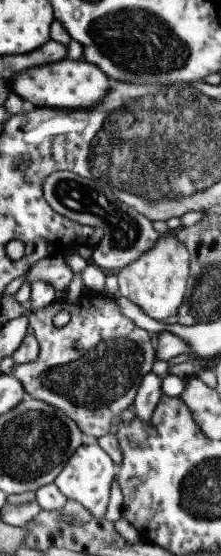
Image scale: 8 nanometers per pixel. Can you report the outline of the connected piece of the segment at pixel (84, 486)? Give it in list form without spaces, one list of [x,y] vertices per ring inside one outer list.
[[[88,440],[75,451],[54,483],[65,496],[83,504],[91,514],[97,518],[106,518],[113,482],[117,476],[118,465],[115,459],[105,452],[99,442]]]

